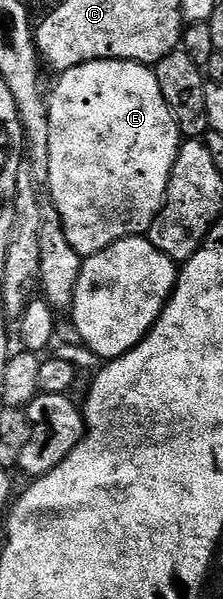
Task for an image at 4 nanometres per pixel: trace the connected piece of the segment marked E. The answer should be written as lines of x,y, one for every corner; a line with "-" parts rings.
104,59
79,65
75,69
60,72
53,92
48,92
49,124
51,125
51,153
49,154
49,186
48,195
53,198
55,209
59,209
59,217
63,221
63,233
67,233
67,241
71,241
71,249
81,255
82,260
90,259
95,253
107,249
107,245
115,245
115,241
123,241
136,235
148,236
155,217
165,204
167,185
171,177
171,169
175,165
175,157
179,153
183,136
179,125
175,125
175,117
171,117
171,109
167,109
167,101
163,101
163,93
159,89
157,72
152,66
144,63
132,63
122,59

